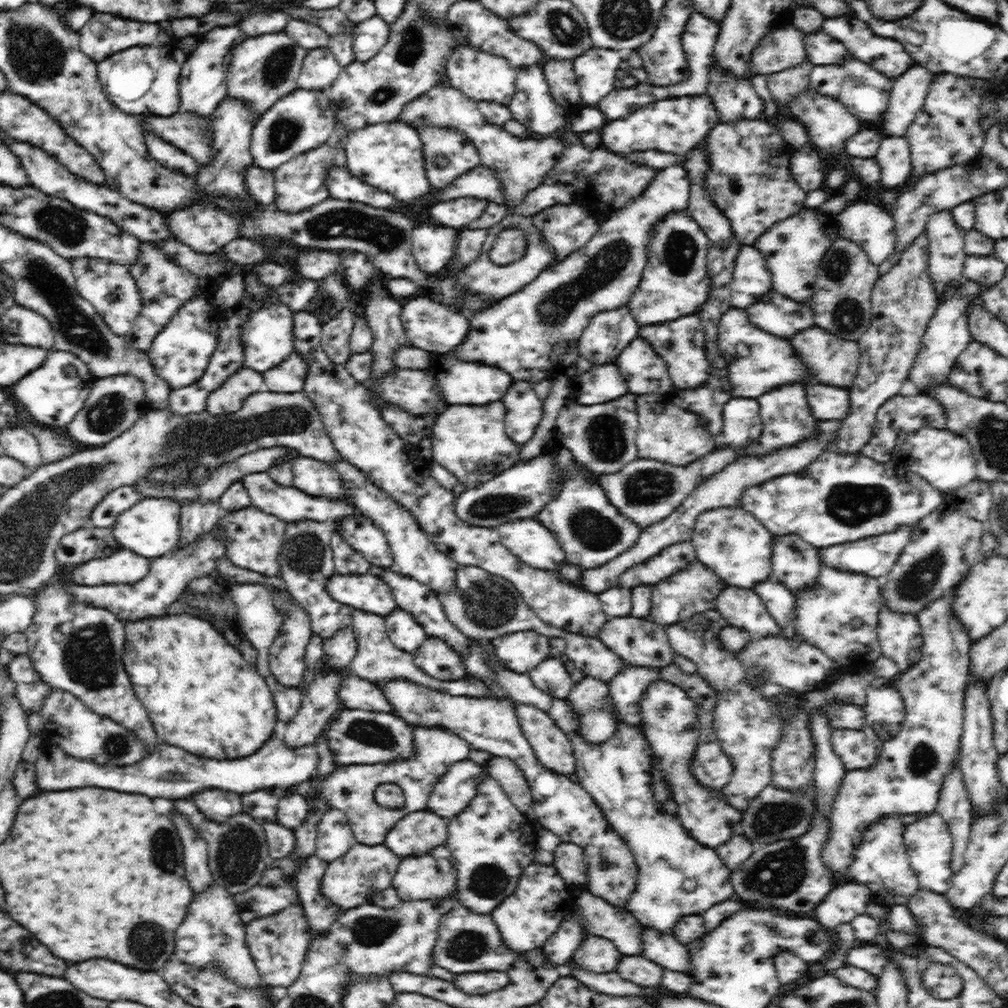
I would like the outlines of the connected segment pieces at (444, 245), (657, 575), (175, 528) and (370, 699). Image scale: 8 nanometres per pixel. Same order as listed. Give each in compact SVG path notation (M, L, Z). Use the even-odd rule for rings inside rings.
M426 224L412 234L412 254L422 272L443 275L456 254L459 231L437 224Z
M691 541L671 544L657 556L624 571L619 576L617 586L628 590L640 585L652 586L696 561L697 555Z
M172 498L142 499L131 506L111 526L116 542L125 549L148 559L156 559L178 550L180 540L179 516L181 505Z
M352 673L341 680L339 688L340 705L346 709L362 709L392 713L392 702L378 685Z

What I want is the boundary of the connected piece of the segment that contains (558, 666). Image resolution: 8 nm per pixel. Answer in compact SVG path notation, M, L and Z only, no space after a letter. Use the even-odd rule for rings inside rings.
M549 657L529 672L532 683L554 698L566 699L575 685L571 674L558 657Z

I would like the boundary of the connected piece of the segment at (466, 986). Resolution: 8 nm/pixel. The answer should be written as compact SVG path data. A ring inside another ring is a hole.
M490 970L490 972L474 972L474 974L460 974L454 978L454 986L460 988L466 994L486 994L486 992L494 992L506 986L508 980L508 972L497 972Z

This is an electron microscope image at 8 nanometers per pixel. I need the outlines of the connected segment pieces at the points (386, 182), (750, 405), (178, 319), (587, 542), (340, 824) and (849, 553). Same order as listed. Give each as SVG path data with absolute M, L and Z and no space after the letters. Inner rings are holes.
M404 121L370 124L366 128L349 131L344 145L343 163L351 175L387 192L397 202L400 200L406 204L414 204L432 188L427 179L423 141L416 129Z
M744 396L731 397L723 408L723 428L721 434L714 437L714 450L722 446L735 446L736 449L744 449L750 442L756 442L762 432L762 418L758 410L758 402L754 404L754 398Z
M198 294L178 309L170 322L156 335L146 353L155 372L162 380L167 381L171 390L184 388L195 383L207 370L219 342L218 332L212 304Z
M556 430L551 432L543 454L553 456L554 484L557 484L557 488L554 490L553 500L540 508L540 512L536 512L534 519L554 534L564 550L565 564L581 567L583 570L599 568L632 549L640 536L641 528L608 502L609 499L598 482L588 481L590 471L576 462L572 453L562 444Z
M338 808L327 810L318 822L315 855L331 863L344 856L356 843L344 812Z
M900 526L894 532L884 532L878 535L869 535L860 540L844 542L844 544L832 544L829 548L819 550L819 558L825 567L836 568L841 571L862 573L866 576L885 579L890 570L896 565L906 544L911 540L911 532L914 526Z

